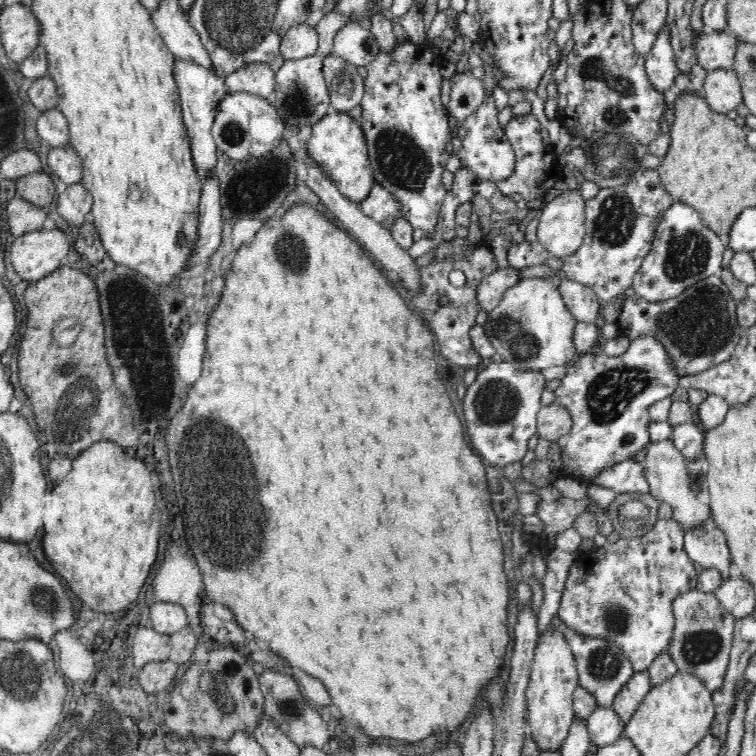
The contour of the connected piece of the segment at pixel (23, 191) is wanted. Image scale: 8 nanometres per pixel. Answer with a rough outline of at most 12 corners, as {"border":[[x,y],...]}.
{"border":[[42,171],[20,177],[17,196],[47,208],[56,196]]}

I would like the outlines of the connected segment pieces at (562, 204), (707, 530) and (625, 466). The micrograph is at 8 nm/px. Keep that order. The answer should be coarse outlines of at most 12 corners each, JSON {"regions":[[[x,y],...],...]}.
{"regions":[[[566,190],[537,213],[537,241],[565,259],[584,242],[585,200]],[[709,519],[684,535],[696,564],[735,574],[724,533]],[[632,458],[605,466],[592,484],[617,496],[650,492],[643,464]]]}

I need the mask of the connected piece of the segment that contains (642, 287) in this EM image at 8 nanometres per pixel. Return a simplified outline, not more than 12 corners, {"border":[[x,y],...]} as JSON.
{"border":[[673,202],[634,275],[649,301],[719,273],[726,246]]}

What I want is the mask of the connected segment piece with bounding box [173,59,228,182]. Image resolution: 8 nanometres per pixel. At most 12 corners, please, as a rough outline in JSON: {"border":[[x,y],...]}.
{"border":[[175,59],[183,124],[204,182],[219,152],[211,132],[225,79]]}

